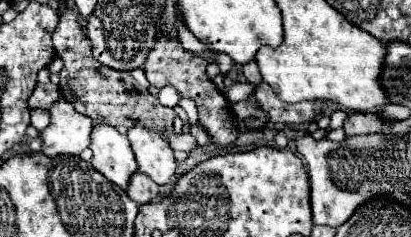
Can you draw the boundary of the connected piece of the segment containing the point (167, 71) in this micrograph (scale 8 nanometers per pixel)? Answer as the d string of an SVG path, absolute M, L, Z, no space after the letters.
M159 29L159 35L157 35L157 41L155 41L155 47L151 49L151 53L147 55L147 61L143 65L143 71L149 79L151 85L155 85L157 89L171 83L173 87L177 87L177 91L183 95L183 97L191 97L195 99L197 103L197 109L199 109L199 123L209 131L209 135L213 137L215 143L219 145L229 145L237 139L237 131L235 131L235 125L237 125L237 119L229 107L229 103L225 101L225 97L217 91L217 87L211 83L211 79L207 77L205 73L205 67L207 67L207 61L197 57L195 53L189 53L181 47L179 39L173 39L173 37L167 37L161 33Z

